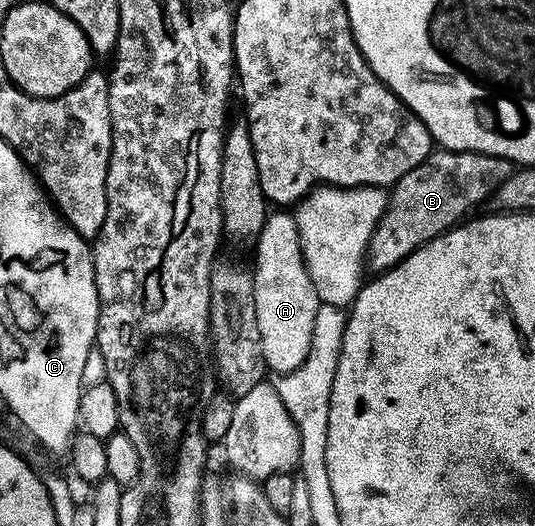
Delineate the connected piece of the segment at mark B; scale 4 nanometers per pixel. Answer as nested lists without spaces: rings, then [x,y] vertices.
[[[431,150],[424,162],[404,173],[404,177],[393,184],[389,192],[390,204],[370,238],[366,267],[374,273],[391,271],[413,251],[477,212],[477,207],[497,193],[515,170],[515,164],[499,155],[485,155],[479,151]]]

